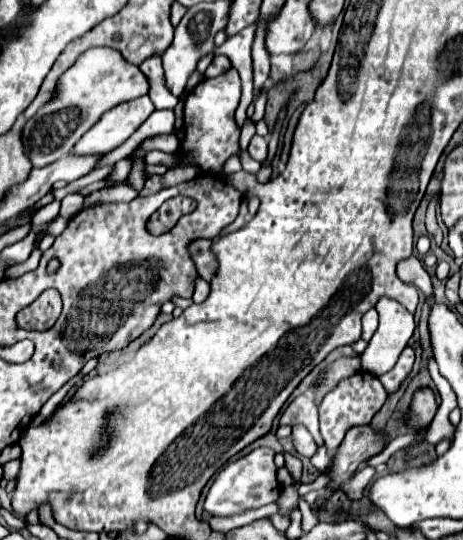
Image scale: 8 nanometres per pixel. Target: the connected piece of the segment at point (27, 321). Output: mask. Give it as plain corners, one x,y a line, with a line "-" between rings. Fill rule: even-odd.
57,289
43,291
31,305
17,313
17,325
21,329
47,329
61,315
63,299

